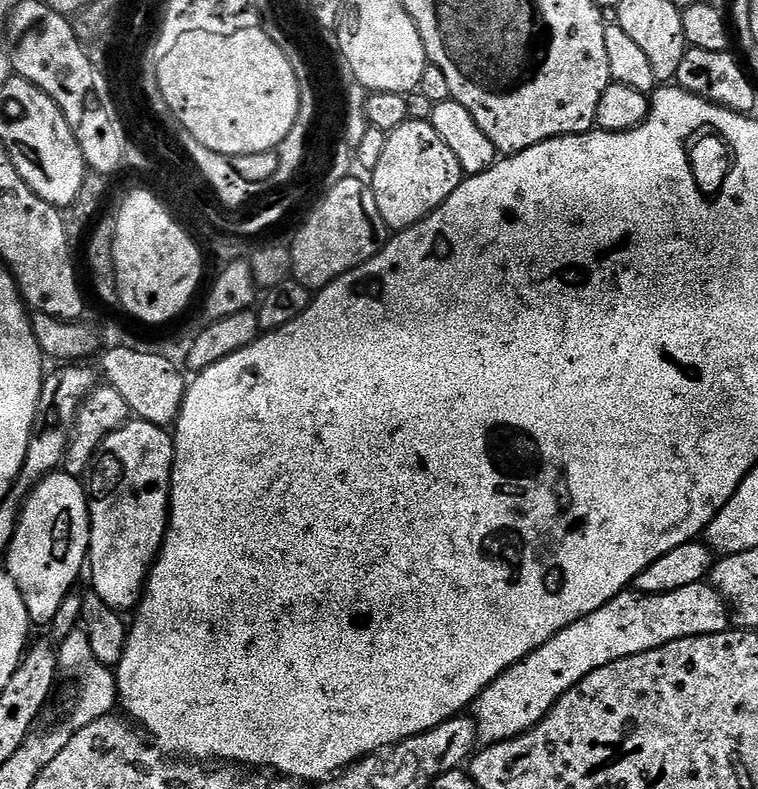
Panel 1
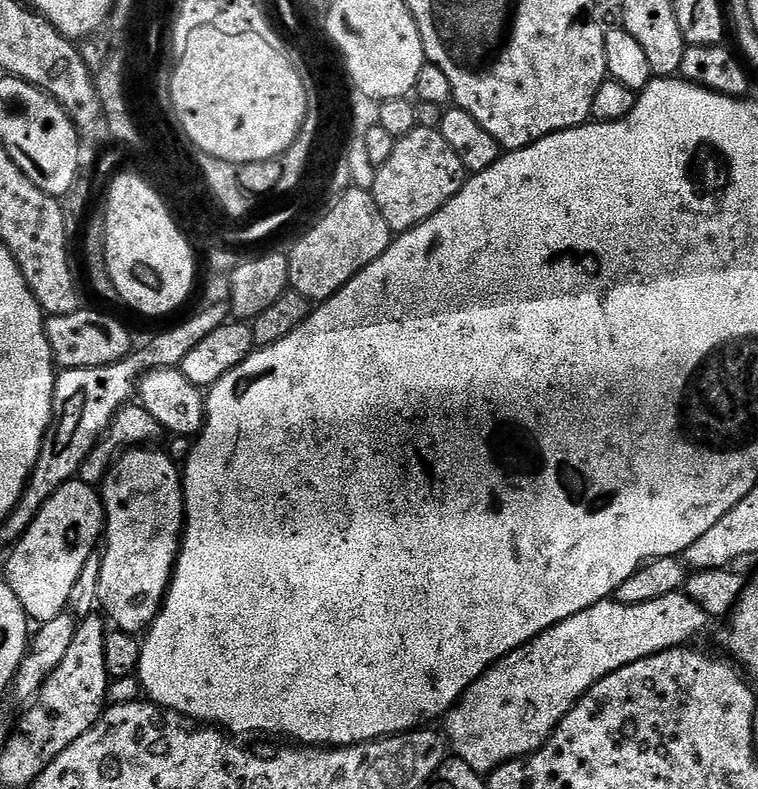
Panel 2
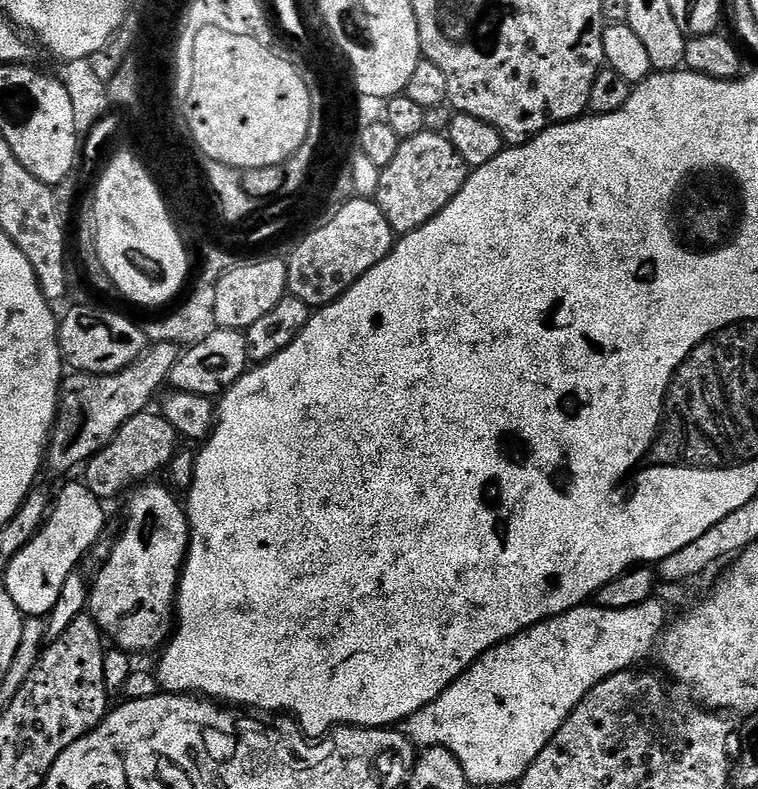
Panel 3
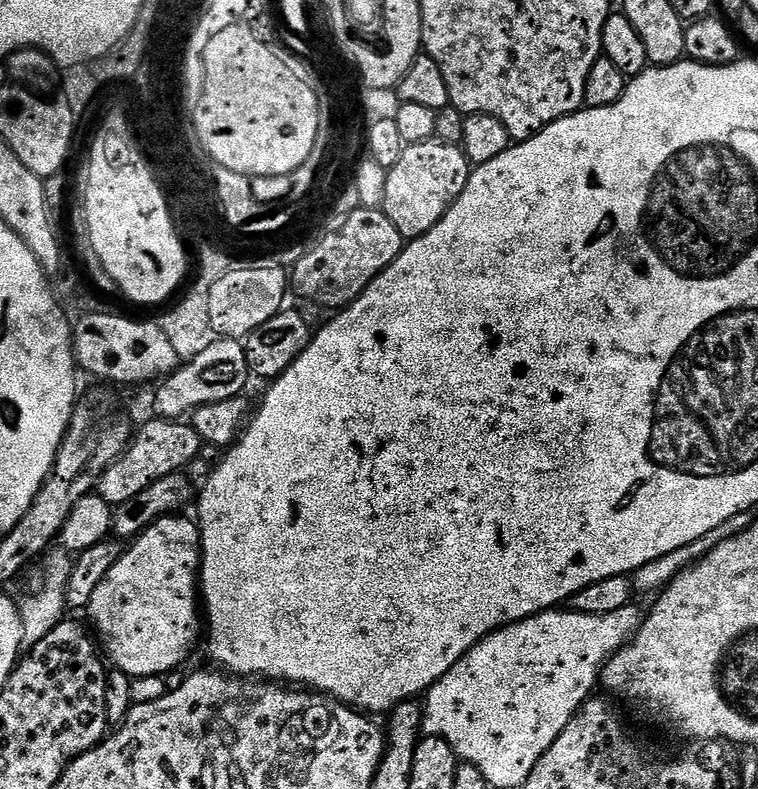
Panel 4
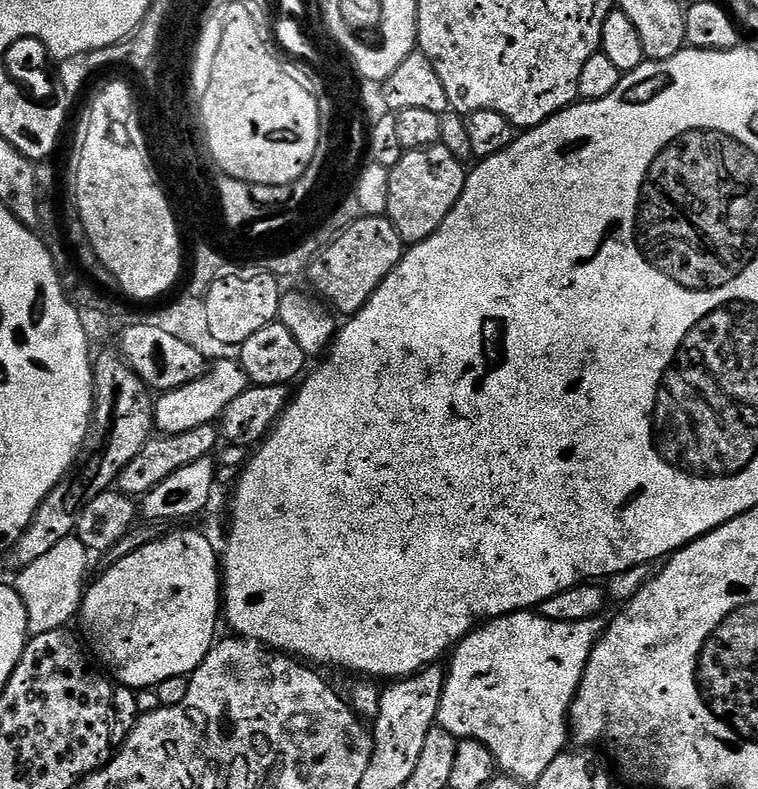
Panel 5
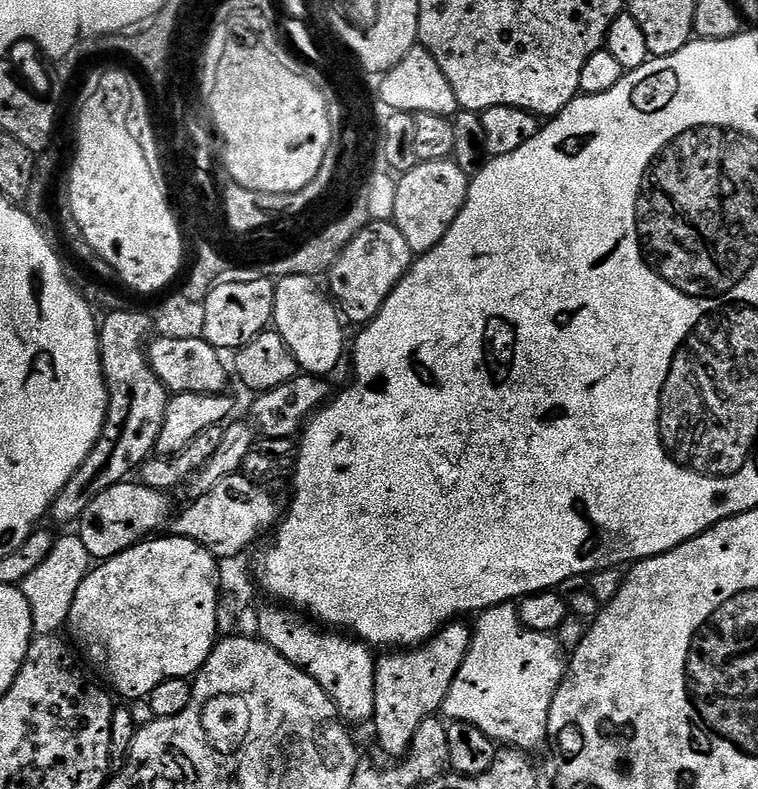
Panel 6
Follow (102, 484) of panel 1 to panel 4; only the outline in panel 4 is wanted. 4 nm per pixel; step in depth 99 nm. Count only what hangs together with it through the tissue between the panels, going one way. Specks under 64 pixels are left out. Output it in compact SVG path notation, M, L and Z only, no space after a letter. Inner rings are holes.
M184 514L161 516L159 520L146 527L140 535L136 536L127 545L122 558L118 558L118 562L114 562L114 566L110 566L110 574L106 574L106 578L102 578L102 582L98 582L98 586L94 590L94 598L90 598L88 603L86 615L92 619L93 625L91 624L91 627L94 629L94 632L94 627L96 627L97 633L95 632L95 635L102 645L103 655L110 661L113 669L122 671L131 678L139 676L161 676L164 678L169 672L179 669L184 664L182 663L183 660L195 650L196 643L199 640L201 643L202 608L198 603L198 581L200 578L200 558L202 555L200 550L200 525L195 519L187 520L185 516Z

